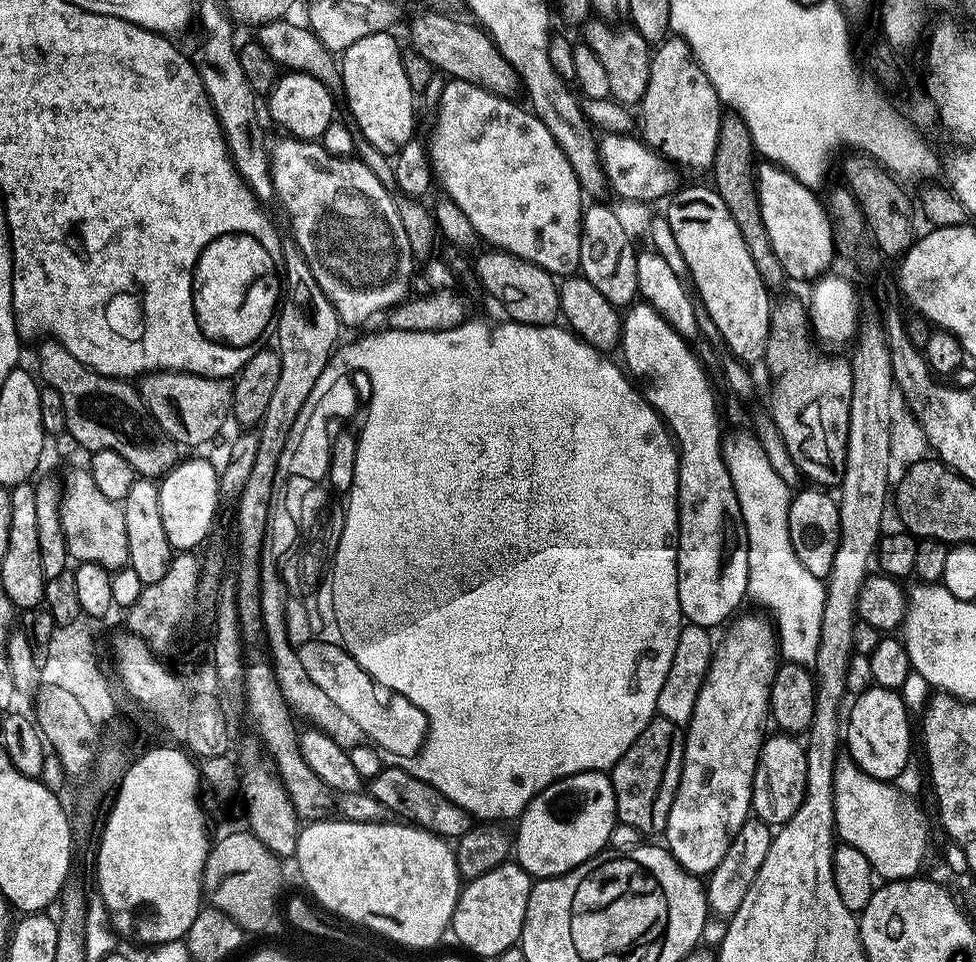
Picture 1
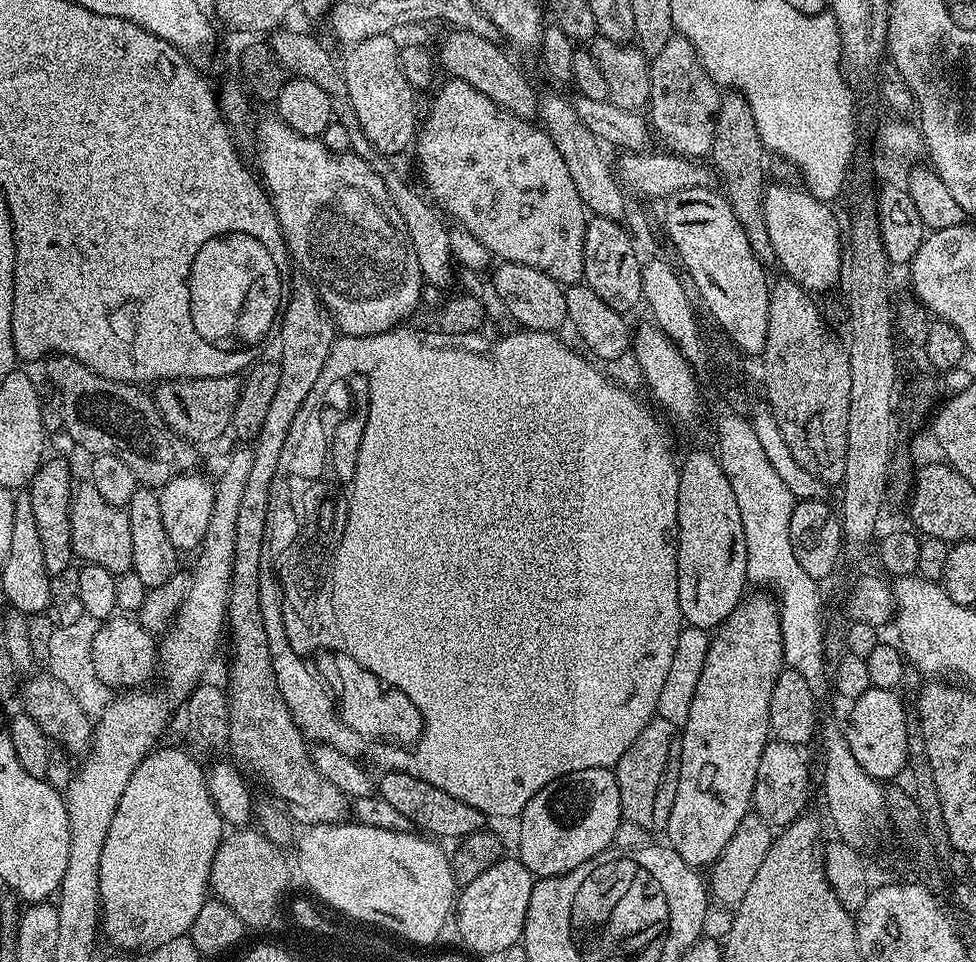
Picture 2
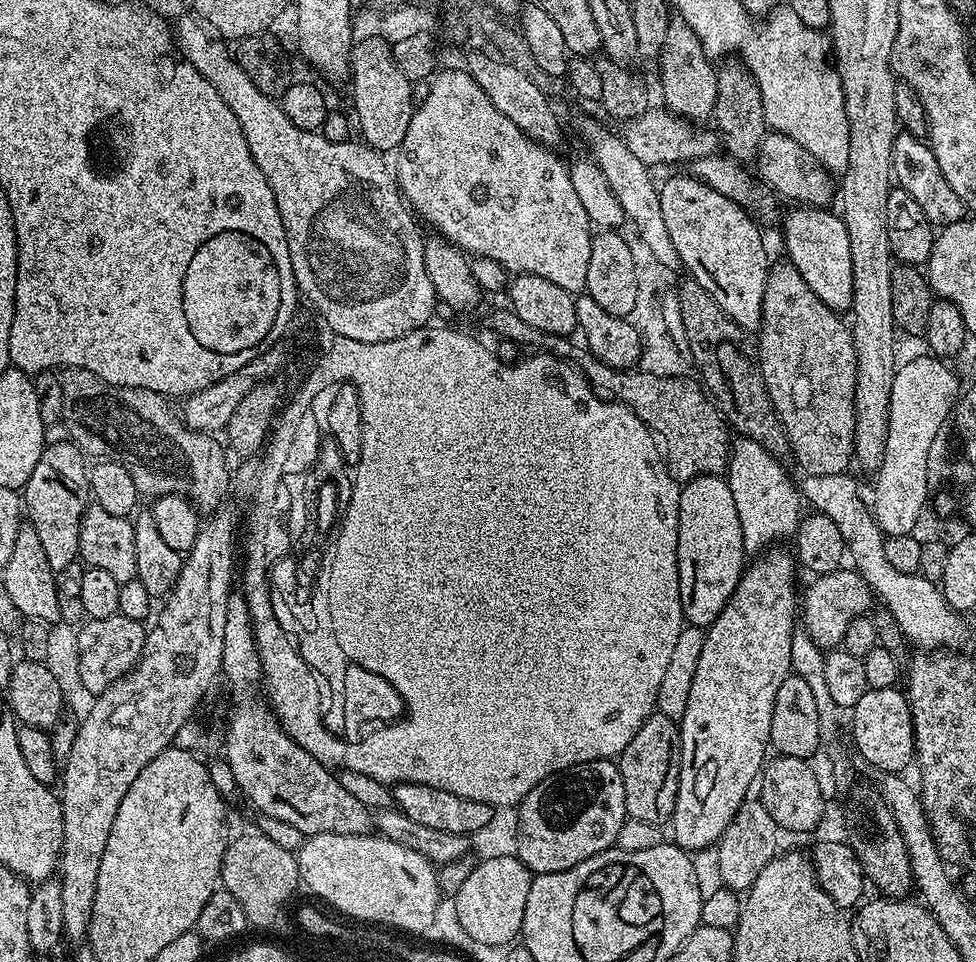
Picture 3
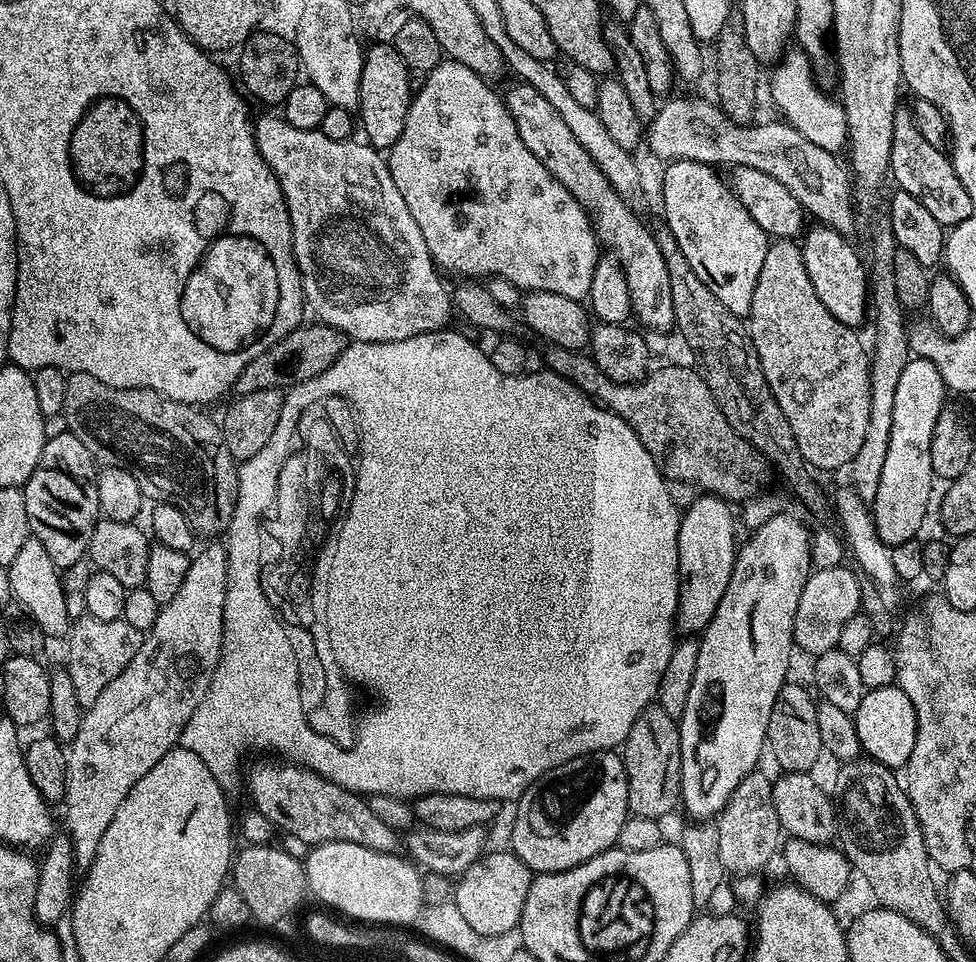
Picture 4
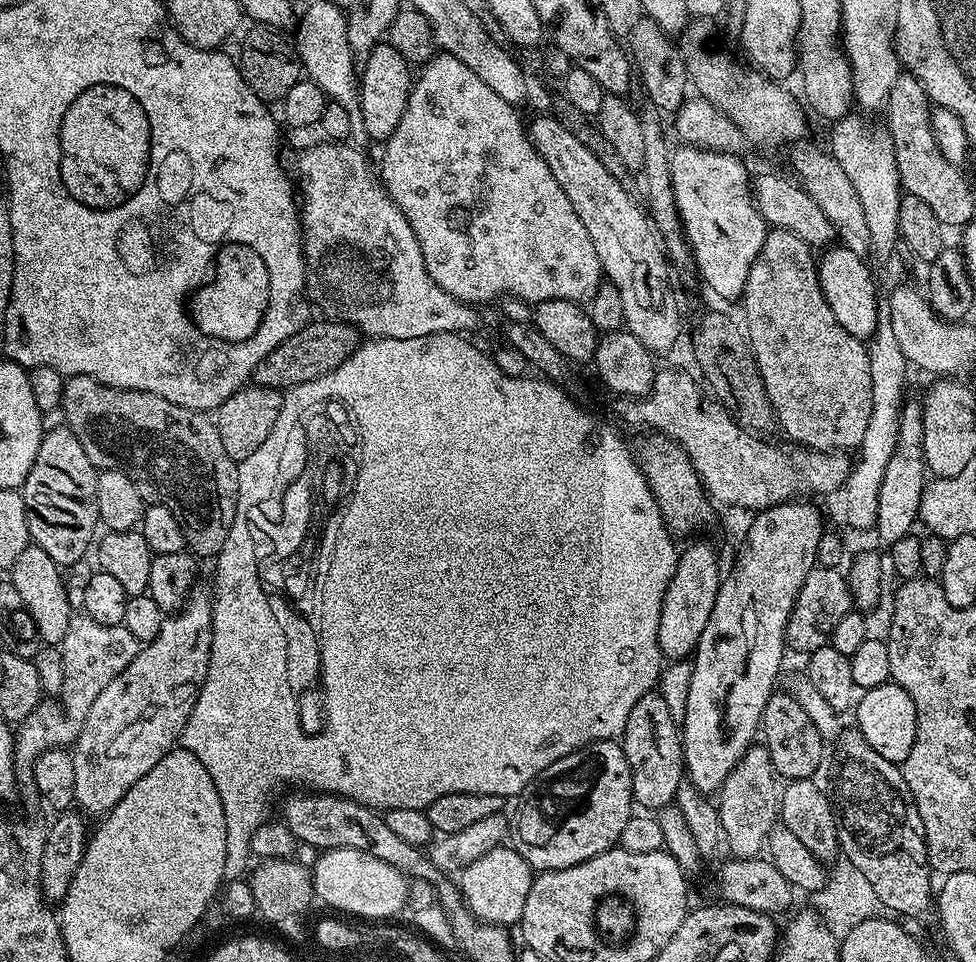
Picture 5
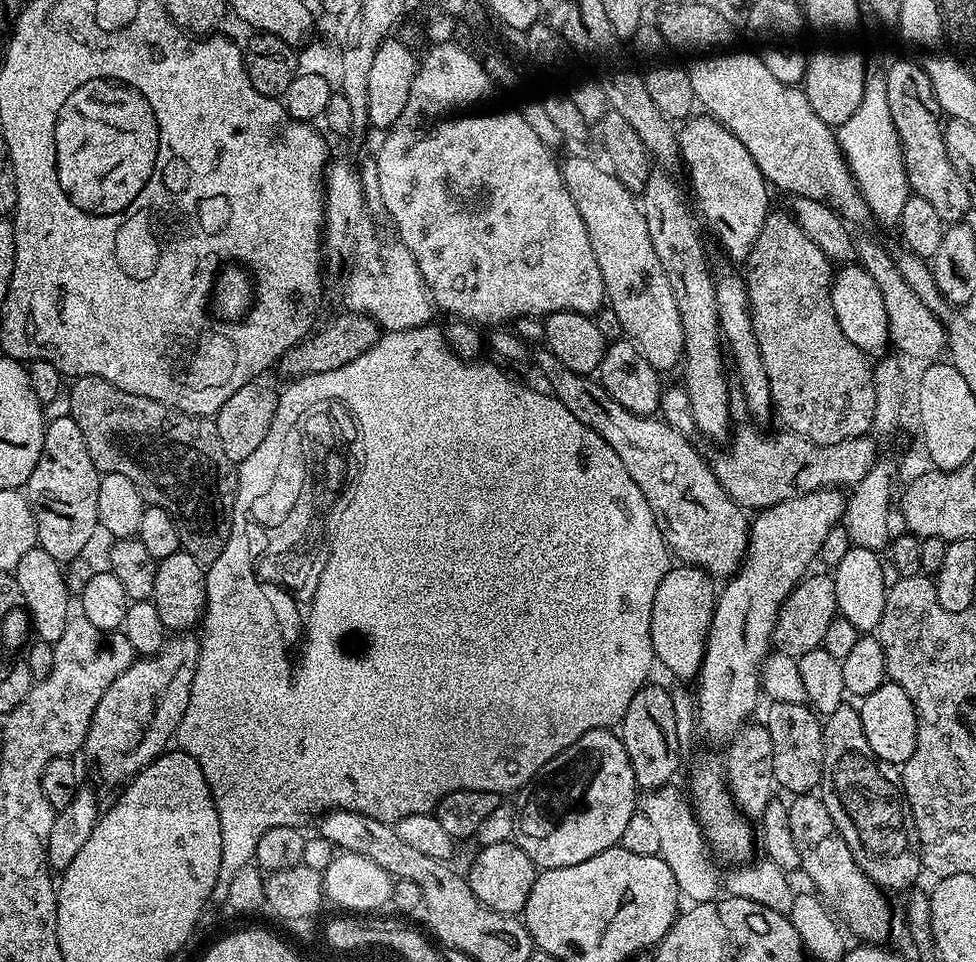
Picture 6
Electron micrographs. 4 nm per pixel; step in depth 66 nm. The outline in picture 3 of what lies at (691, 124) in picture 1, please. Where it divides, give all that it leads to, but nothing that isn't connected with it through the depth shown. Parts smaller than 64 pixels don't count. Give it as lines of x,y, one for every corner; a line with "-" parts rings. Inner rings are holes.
679,18
668,21
666,42
662,42
662,50
658,67
660,67
660,92
664,95
663,107
676,116
683,116
693,122
704,122
713,115
715,106
716,71
713,61
702,50
702,42
698,42
698,34
686,26

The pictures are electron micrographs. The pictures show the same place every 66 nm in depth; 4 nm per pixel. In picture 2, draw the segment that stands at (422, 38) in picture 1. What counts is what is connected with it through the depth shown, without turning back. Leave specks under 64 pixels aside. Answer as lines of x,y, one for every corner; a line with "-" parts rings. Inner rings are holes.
452,30
449,36
440,44
438,64
441,69
448,71
449,77
466,82
474,86
490,102
510,110
510,114
520,116
524,120
532,120
538,112
538,91
528,81
528,76
503,52
501,45
494,41
487,41
478,34

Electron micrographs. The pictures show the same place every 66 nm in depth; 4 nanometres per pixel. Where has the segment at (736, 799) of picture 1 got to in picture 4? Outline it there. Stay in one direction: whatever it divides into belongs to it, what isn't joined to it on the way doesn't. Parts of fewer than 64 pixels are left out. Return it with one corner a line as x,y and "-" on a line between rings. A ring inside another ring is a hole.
778,514
770,518
760,528
751,533
752,540
739,545
734,570
730,574
730,583
726,585
726,594
722,594
722,602
718,602
718,610
714,610
714,618
704,628
699,637
697,666
694,669
694,678
690,685
690,692
686,699
685,712
678,720
680,726
680,749
682,750
682,782
680,783
680,804
689,812
691,819
696,822
708,822
719,817
720,812
726,806
730,794
757,767
760,755
765,755
766,741
768,739
768,727
770,726
770,710
774,710
774,702
778,698
778,690
788,680
787,668
790,666
790,658
794,649
794,614
798,614
798,598
802,598
802,590
806,586
808,577
813,571
810,558
810,528
807,528
796,516
784,516

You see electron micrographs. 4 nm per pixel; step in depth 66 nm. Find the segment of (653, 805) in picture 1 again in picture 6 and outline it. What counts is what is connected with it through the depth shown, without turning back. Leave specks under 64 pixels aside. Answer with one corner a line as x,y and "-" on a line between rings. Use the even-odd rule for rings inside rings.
649,682
630,698
624,719
618,725
620,741
626,746
630,758
630,770
634,770
637,789
651,790
671,785
680,768
682,751
678,744
677,727
674,722
672,693
662,685

